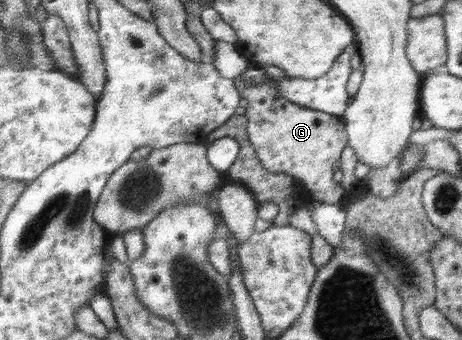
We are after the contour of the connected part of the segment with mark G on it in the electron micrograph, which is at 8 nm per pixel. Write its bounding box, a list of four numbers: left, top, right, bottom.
[233,74,348,204]

